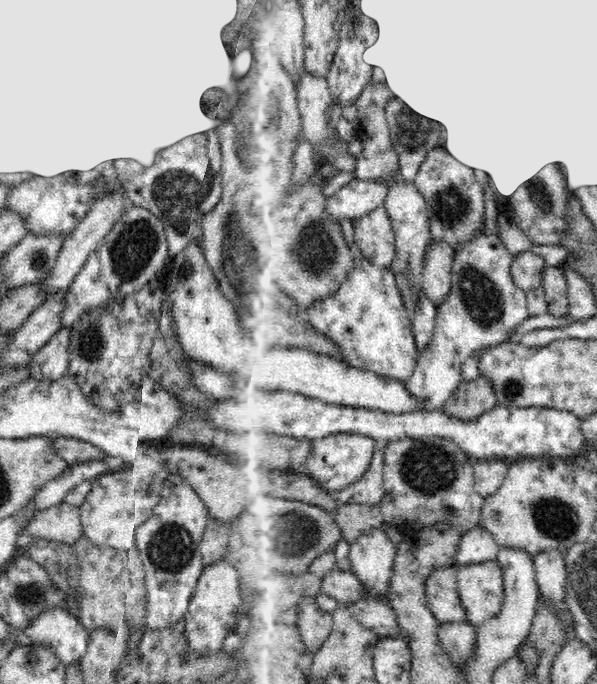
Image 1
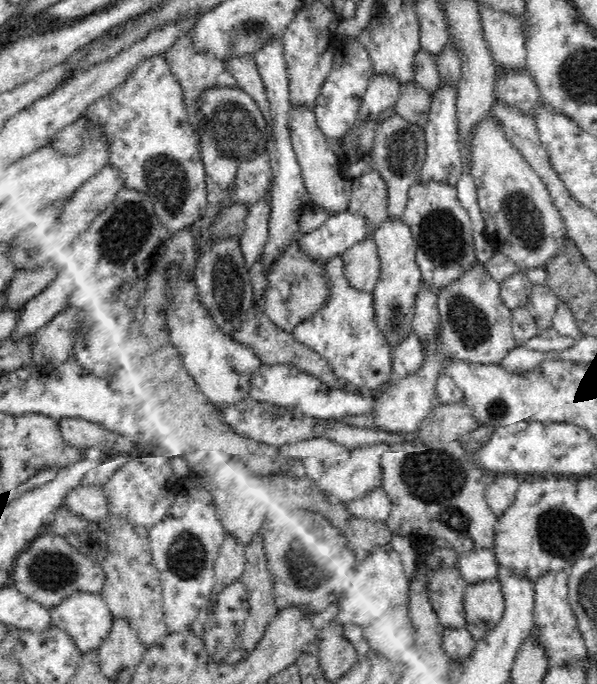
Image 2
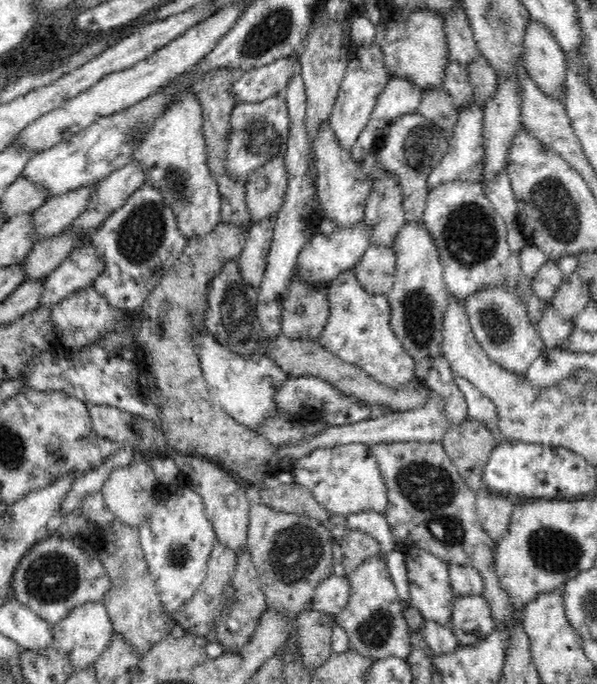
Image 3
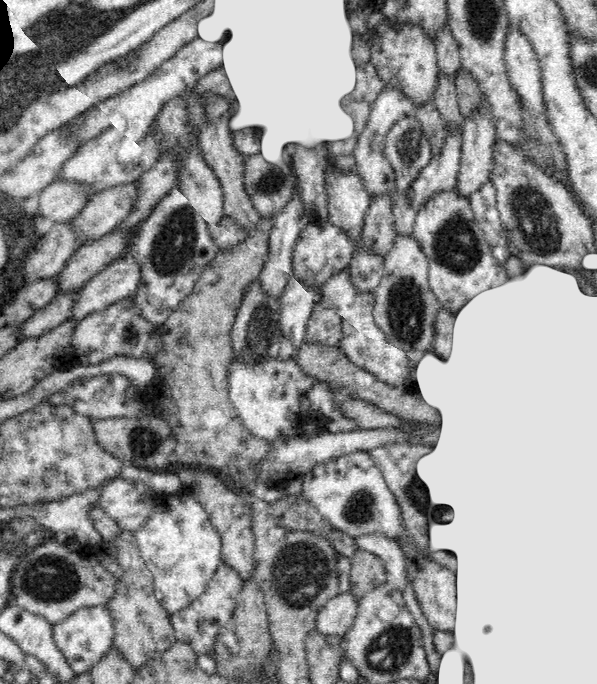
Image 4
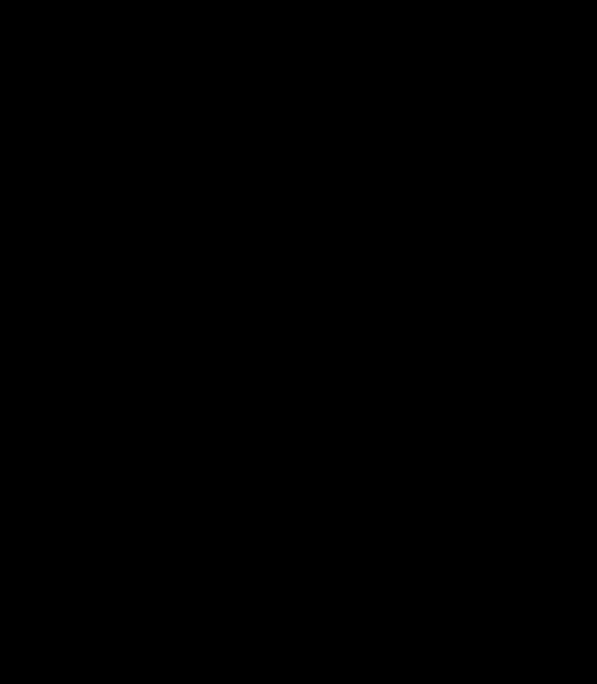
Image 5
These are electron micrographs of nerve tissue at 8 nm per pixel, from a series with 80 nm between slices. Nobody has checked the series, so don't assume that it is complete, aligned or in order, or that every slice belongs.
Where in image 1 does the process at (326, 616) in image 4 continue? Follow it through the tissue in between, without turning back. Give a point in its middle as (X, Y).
(347, 589)

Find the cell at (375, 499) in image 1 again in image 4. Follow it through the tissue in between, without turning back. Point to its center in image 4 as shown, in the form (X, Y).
(396, 566)

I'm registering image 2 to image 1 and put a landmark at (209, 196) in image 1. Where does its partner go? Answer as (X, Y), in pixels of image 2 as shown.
(189, 203)

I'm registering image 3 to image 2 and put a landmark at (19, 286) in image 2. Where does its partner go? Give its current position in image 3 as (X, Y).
(22, 265)

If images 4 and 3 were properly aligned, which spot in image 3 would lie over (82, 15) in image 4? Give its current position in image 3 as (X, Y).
(84, 35)

